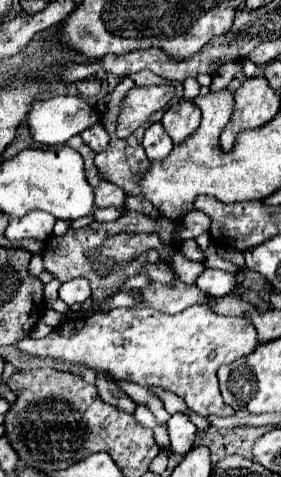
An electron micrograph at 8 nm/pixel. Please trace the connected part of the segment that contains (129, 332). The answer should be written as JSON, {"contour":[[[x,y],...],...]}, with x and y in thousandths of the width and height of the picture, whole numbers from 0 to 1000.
{"contour":[[[701,635],[637,660],[587,660],[523,644],[402,648],[388,656],[295,669],[224,673],[160,711],[89,706],[60,727],[110,748],[210,748],[260,761],[295,761],[324,774],[388,778],[416,795],[452,795],[509,811],[559,807],[637,828],[673,862],[701,870],[829,870],[772,811],[772,774],[865,744],[886,744],[922,723],[907,681],[886,665],[779,660],[751,635]]]}

